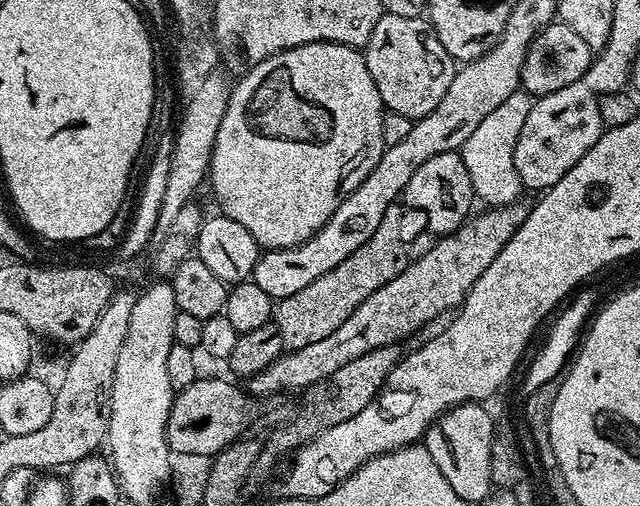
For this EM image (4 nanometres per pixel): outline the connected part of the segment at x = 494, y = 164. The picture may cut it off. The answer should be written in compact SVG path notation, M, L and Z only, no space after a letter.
M523 90L513 93L475 128L459 152L467 165L474 193L480 199L491 198L492 205L505 205L516 201L520 197L519 192L522 193L523 187L518 172L515 171L514 146L532 103L532 97Z

